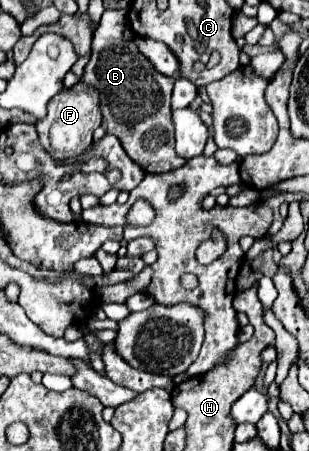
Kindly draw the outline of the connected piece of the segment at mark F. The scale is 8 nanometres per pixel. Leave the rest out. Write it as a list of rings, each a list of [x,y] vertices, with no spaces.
[[[78,82],[74,88],[64,88],[48,102],[46,118],[36,122],[38,142],[44,146],[44,150],[50,156],[54,156],[54,160],[74,160],[90,148],[92,134],[100,126],[100,122],[102,122],[102,114],[100,114],[100,98],[96,88]]]

